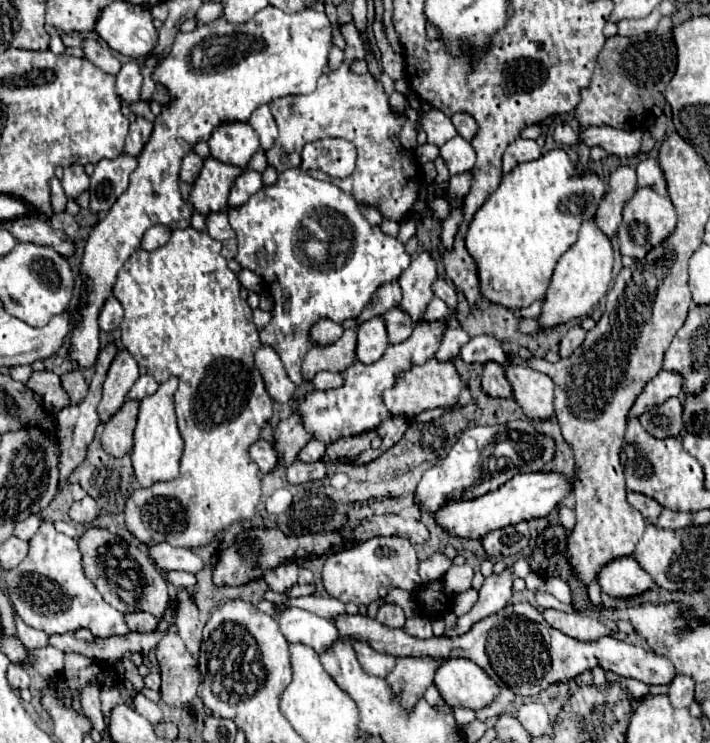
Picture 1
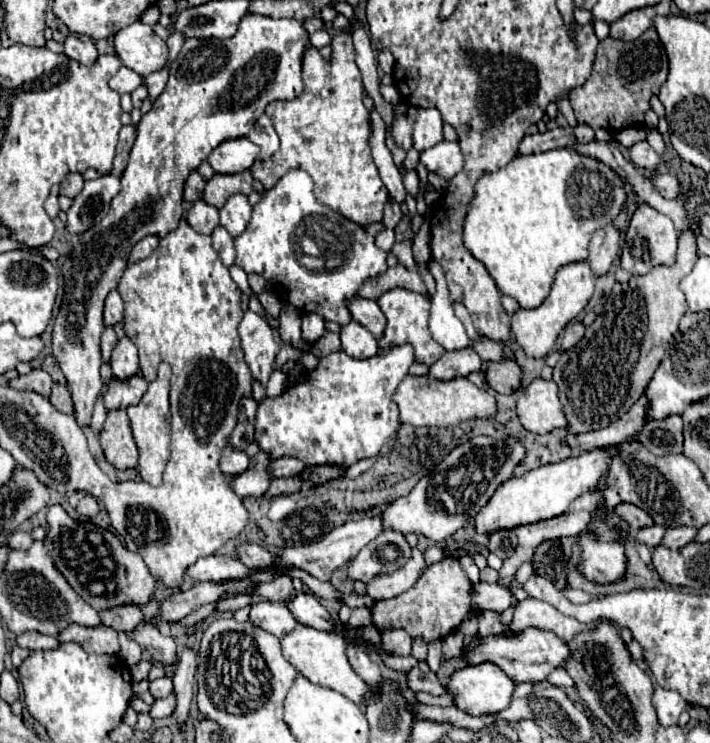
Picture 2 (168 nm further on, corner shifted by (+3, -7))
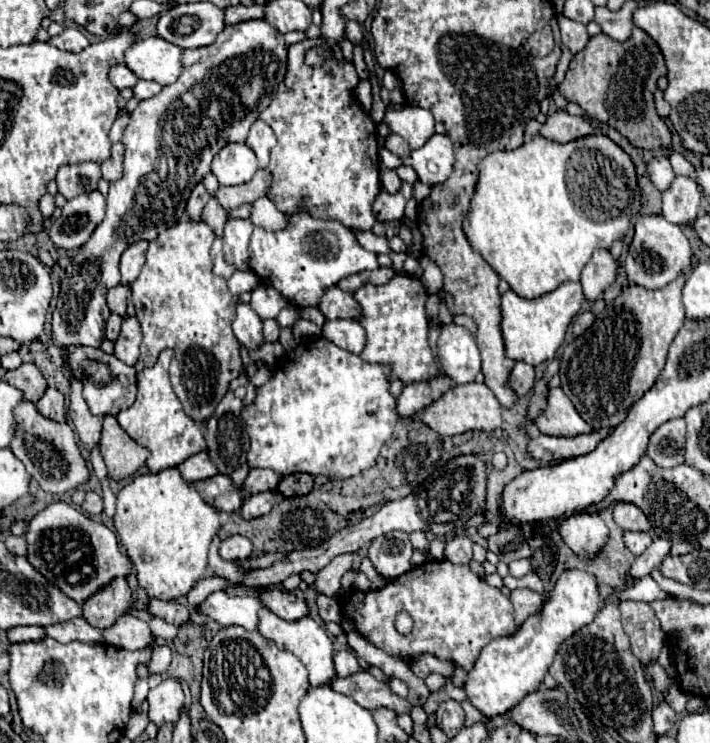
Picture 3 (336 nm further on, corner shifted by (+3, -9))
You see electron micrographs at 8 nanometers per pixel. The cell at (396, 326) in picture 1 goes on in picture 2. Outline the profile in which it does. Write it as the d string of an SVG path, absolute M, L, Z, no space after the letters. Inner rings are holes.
M353 296L347 300L347 308L351 312L351 318L365 326L375 338L379 338L385 330L385 316L375 300L365 300L361 296Z

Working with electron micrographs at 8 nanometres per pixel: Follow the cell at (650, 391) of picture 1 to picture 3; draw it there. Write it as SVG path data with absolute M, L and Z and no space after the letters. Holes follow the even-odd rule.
M601 428L593 430L589 434L579 434L573 438L563 438L563 436L545 436L545 434L535 434L533 440L529 442L529 454L537 460L551 462L555 460L567 460L575 456L583 456L595 450L595 446L605 440L613 428Z

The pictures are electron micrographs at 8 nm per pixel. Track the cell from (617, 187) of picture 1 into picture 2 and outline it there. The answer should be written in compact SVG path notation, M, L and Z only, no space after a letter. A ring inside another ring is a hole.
M613 224L593 234L587 262L589 262L589 268L593 268L595 278L607 274L613 260L617 258L617 252L619 252L619 232L615 230Z

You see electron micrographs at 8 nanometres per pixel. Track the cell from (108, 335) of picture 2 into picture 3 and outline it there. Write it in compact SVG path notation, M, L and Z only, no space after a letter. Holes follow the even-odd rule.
M111 314L111 316L109 316L107 326L105 326L105 338L107 338L107 340L111 340L111 342L117 340L119 330L121 330L121 320L123 320L123 318L117 316L117 314Z

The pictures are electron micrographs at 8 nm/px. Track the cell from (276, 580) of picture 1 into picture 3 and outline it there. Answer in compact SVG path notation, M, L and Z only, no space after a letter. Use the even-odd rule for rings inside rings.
M229 536L219 546L219 556L223 560L241 560L243 554L253 554L253 544L245 536Z

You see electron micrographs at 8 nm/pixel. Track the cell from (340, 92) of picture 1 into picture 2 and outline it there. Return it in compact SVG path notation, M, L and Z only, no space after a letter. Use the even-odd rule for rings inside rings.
M339 32L333 36L333 58L331 64L327 64L319 50L309 46L305 48L303 56L303 84L305 90L301 96L295 100L275 100L269 104L265 114L273 120L275 130L279 134L281 146L279 150L269 158L269 160L257 160L251 168L253 178L259 180L265 190L273 188L281 176L285 176L287 170L299 168L305 170L313 182L315 182L315 198L319 204L325 204L333 208L335 212L341 212L345 218L353 220L355 224L369 226L373 222L383 220L383 204L389 198L387 188L383 186L377 166L371 158L371 146L369 146L369 136L371 136L371 120L369 120L369 110L363 104L363 86L361 86L361 74L355 64L355 48L353 48L353 38L345 32Z

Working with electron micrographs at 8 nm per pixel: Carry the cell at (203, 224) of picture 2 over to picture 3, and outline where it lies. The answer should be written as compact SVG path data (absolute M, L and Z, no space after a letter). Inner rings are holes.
M211 198L211 200L207 202L207 206L203 208L201 222L207 224L207 226L215 232L217 238L221 238L221 234L223 234L223 226L225 226L225 220L227 220L227 212L221 208L221 204L219 204L215 198Z

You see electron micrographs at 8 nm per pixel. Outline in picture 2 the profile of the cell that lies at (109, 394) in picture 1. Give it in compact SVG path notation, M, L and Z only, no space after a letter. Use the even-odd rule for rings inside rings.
M123 336L117 342L117 346L115 346L113 354L111 354L109 364L113 368L113 376L115 378L129 378L129 376L133 376L133 374L139 372L137 348L135 348L135 344L127 336Z

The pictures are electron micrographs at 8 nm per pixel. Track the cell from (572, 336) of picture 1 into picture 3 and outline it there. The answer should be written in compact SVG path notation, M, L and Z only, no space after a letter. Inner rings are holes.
M587 310L587 312L581 312L575 320L573 320L573 324L571 324L571 332L573 332L573 336L577 338L577 336L581 336L591 324L593 324L593 320L595 320L595 316Z

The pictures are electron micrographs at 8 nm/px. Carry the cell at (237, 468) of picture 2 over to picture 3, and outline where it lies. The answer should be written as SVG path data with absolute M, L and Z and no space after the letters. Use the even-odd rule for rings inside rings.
M207 450L197 452L193 456L189 456L185 462L181 462L181 466L177 466L181 470L181 476L187 482L197 482L197 480L205 480L217 474L217 466L213 464L211 456Z

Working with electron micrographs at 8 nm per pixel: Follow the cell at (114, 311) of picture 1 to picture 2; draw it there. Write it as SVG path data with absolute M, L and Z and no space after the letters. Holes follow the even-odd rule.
M111 290L107 300L105 300L105 326L115 326L117 322L123 320L123 300L117 290Z

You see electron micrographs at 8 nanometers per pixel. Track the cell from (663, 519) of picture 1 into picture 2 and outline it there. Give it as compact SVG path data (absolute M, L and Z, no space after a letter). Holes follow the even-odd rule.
M649 526L649 528L641 528L635 538L637 538L639 544L645 544L649 550L653 550L661 542L663 534L665 534L665 528L661 528L661 526Z

